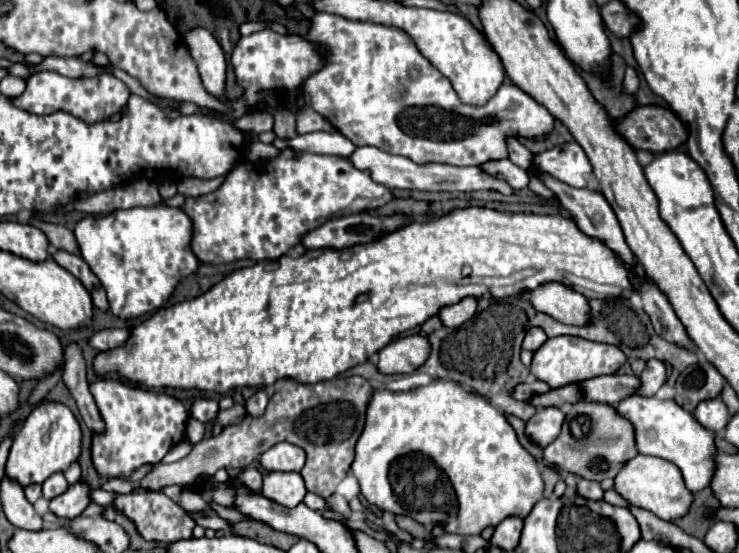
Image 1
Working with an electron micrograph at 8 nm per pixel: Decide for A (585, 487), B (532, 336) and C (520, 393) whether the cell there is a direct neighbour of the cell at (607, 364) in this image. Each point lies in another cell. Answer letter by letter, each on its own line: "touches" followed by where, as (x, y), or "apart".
A: apart
B: touches (540, 345)
C: touches (545, 382)

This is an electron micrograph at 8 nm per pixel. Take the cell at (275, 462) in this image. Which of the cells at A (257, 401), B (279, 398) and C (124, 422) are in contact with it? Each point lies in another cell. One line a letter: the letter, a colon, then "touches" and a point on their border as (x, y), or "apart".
A: apart
B: touches (293, 445)
C: apart

